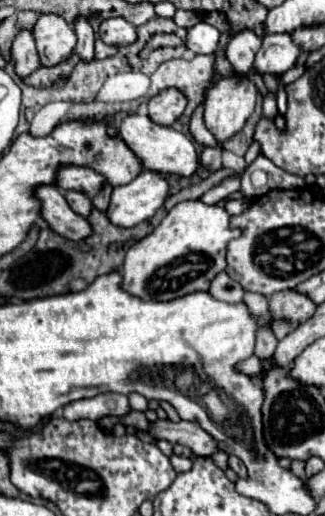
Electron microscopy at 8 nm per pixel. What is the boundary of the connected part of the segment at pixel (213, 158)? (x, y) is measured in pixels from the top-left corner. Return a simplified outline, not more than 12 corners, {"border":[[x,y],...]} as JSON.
{"border":[[204,147],[202,165],[210,171],[222,167],[222,147]]}

